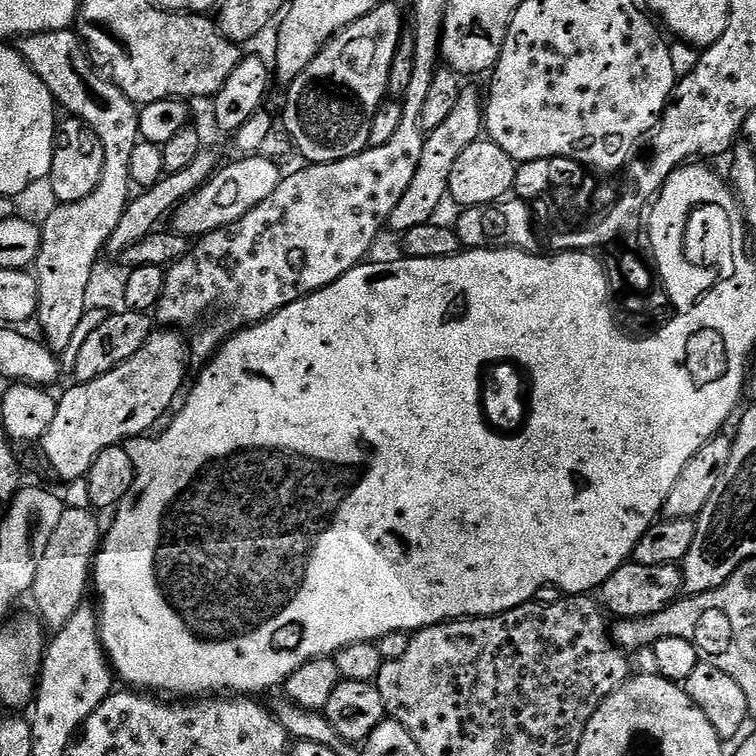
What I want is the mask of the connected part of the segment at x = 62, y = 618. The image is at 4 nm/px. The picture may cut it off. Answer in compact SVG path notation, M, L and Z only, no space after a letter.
M65 507L61 521L46 546L45 553L38 564L37 577L34 578L34 586L30 593L34 600L35 611L41 619L41 623L52 632L58 632L68 624L78 610L85 603L86 588L90 586L95 556L103 539L103 527L96 515L89 507L72 508Z

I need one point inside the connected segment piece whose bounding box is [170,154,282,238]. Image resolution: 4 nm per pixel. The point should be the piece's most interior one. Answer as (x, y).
(233, 191)

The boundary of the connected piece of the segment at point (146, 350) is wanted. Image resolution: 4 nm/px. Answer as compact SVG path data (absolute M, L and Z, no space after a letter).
M153 330L142 350L122 362L122 366L110 370L110 374L102 374L94 382L73 383L72 389L57 399L54 422L42 441L53 474L60 480L83 481L102 450L151 433L152 427L169 415L168 407L175 402L184 384L188 364L188 342L179 331Z

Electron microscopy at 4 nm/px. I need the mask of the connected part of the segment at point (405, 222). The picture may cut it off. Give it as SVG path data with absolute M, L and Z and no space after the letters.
M465 85L462 94L459 95L458 103L454 105L453 112L446 117L446 122L438 126L438 130L427 133L422 146L422 158L418 161L418 170L406 186L406 194L394 206L394 214L390 214L388 228L403 234L414 230L414 226L433 223L437 219L436 211L443 206L444 200L449 199L448 187L450 186L450 174L454 171L454 162L462 155L462 150L470 146L475 140L481 139L485 131L484 126L484 105L485 101L482 92L471 86Z

